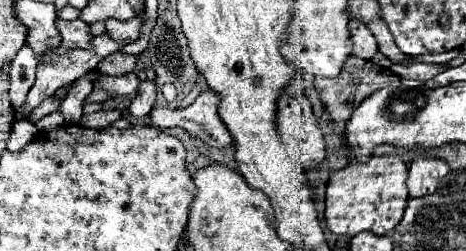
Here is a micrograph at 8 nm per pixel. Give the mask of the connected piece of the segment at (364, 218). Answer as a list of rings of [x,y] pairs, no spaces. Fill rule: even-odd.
[[[383,155],[371,157],[369,163],[351,161],[345,169],[331,175],[327,183],[327,209],[325,219],[331,233],[337,235],[357,235],[361,231],[371,231],[375,235],[387,235],[395,229],[403,211],[407,207],[407,165],[401,157]]]

